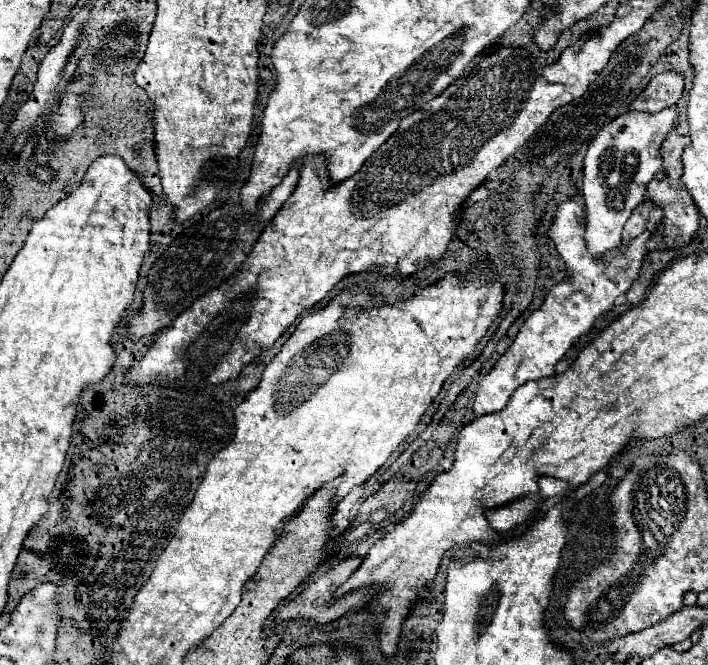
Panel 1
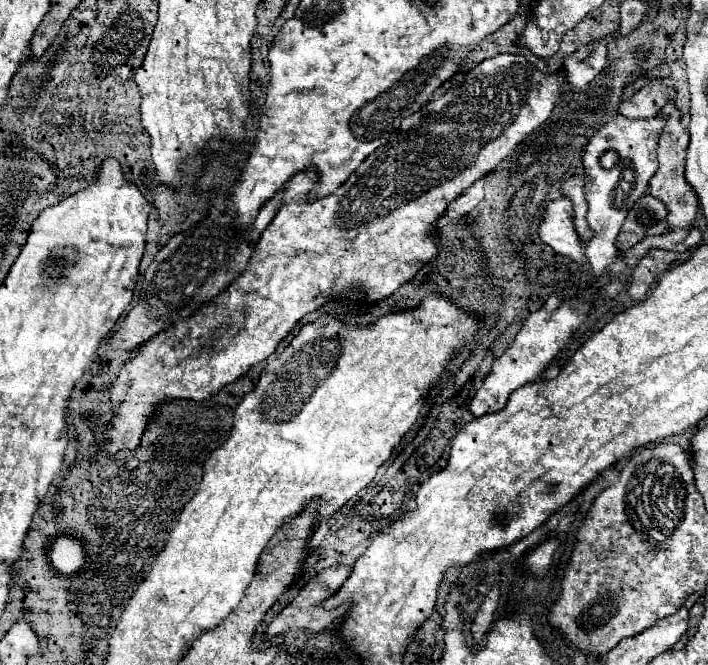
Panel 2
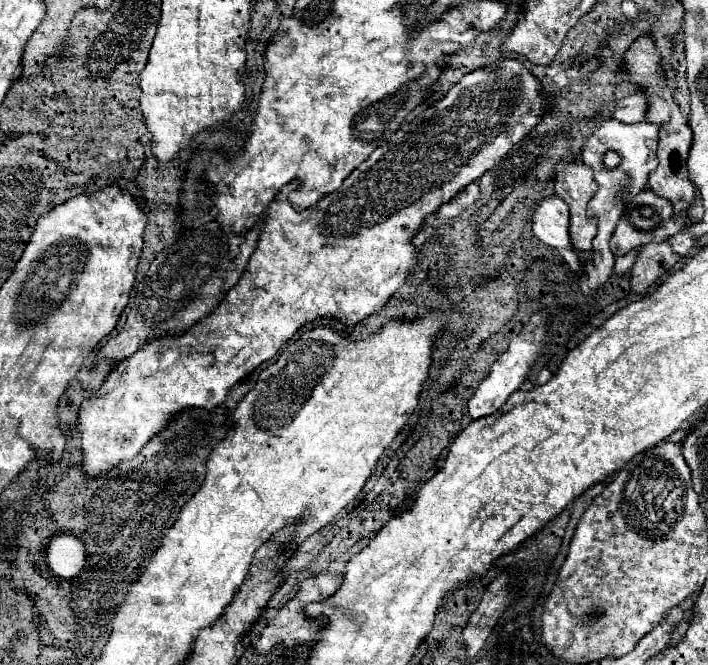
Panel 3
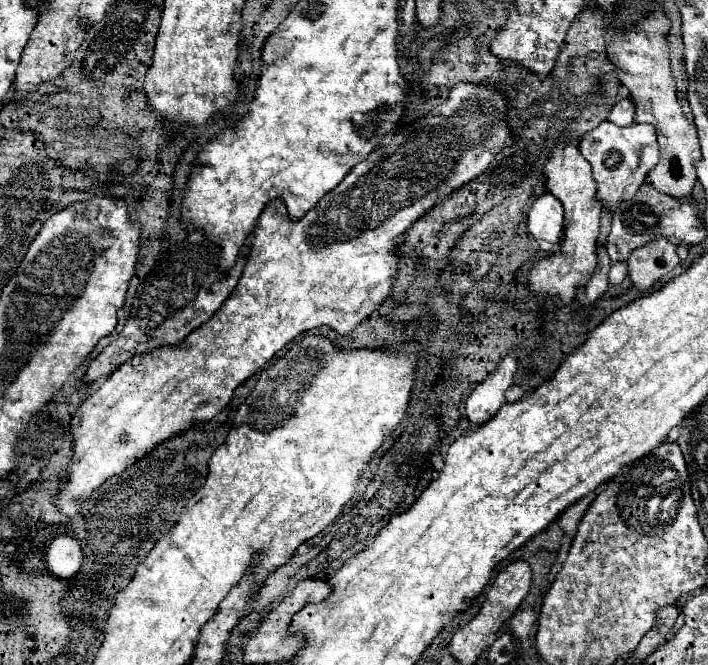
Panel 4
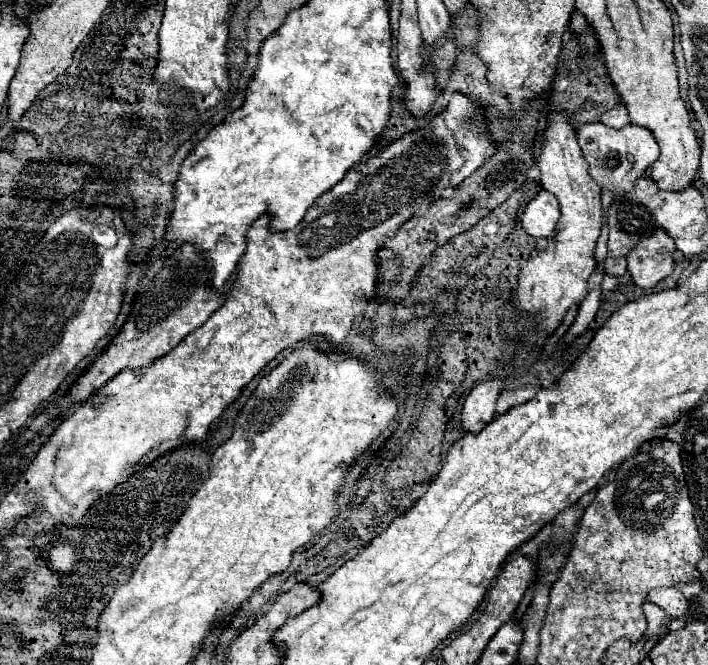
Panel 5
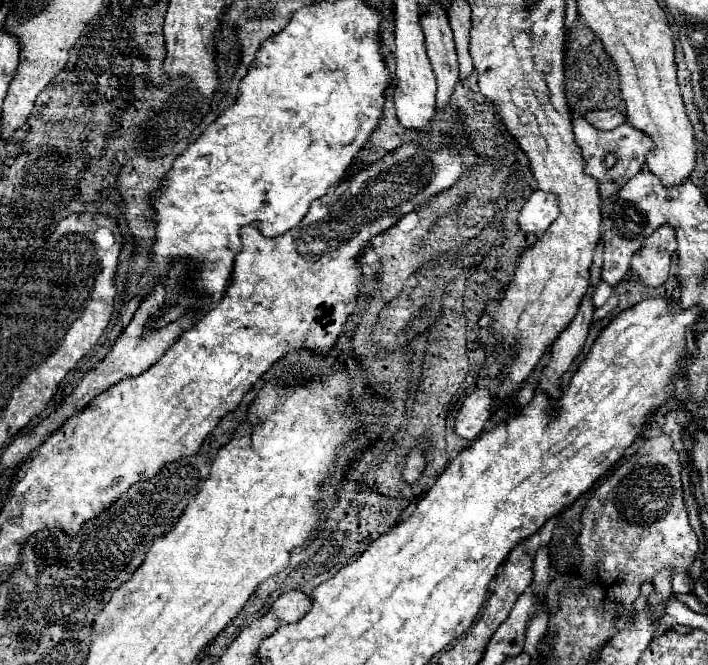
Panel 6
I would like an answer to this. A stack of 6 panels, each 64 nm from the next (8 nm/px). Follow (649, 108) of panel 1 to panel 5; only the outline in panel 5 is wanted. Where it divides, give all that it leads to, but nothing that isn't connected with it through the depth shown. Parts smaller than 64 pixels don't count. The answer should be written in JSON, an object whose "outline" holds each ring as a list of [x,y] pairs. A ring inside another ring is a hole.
{"outline":[[[620,102],[620,104],[616,104],[612,110],[608,110],[606,114],[602,114],[600,122],[606,124],[606,126],[612,126],[612,128],[624,128],[624,126],[630,124],[628,108]]]}

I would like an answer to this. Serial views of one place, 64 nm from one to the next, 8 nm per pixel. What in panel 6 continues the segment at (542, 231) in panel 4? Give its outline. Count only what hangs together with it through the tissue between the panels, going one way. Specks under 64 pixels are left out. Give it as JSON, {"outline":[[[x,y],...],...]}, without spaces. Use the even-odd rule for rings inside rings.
{"outline":[[[534,190],[532,196],[526,200],[526,204],[520,210],[520,228],[528,234],[536,234],[542,236],[548,226],[556,220],[558,216],[558,202],[554,194],[542,192],[542,190]]]}

